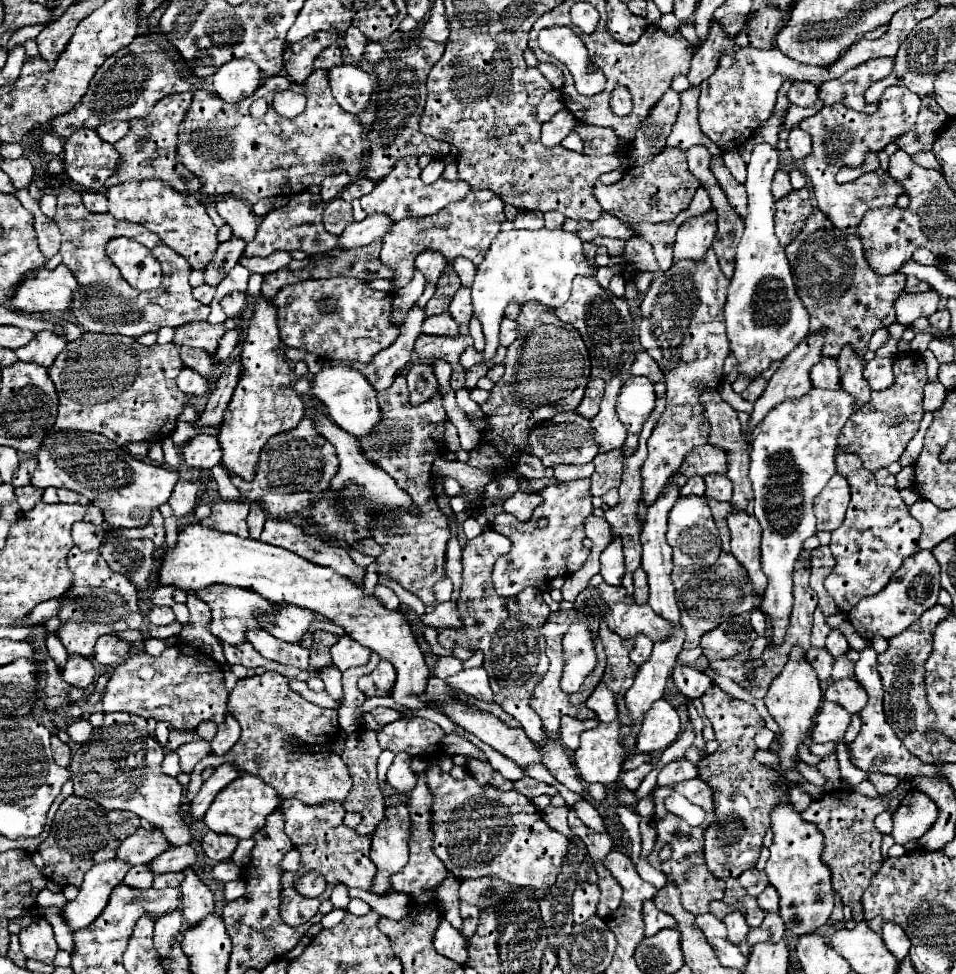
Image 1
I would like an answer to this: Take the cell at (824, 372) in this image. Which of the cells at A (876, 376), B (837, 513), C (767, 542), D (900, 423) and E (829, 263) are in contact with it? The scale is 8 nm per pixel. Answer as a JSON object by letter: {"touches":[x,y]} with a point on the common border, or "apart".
{"A":"apart","B":"apart","C":{"touches":[826,388]},"D":"apart","E":{"touches":[830,356]}}

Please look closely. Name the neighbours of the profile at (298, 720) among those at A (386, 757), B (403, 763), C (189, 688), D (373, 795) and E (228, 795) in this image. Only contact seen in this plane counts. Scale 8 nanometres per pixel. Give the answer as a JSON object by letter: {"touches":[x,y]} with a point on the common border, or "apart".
{"A":"apart","B":"apart","C":{"touches":[226,703]},"D":{"touches":[350,776]},"E":{"touches":[265,783]}}

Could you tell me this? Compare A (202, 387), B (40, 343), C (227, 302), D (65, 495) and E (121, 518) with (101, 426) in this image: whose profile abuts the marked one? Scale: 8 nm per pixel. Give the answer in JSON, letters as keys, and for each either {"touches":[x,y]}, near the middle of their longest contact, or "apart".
{"A":{"touches":[178,385]},"B":{"touches":[57,354]},"C":"apart","D":"apart","E":{"touches":[74,431]}}

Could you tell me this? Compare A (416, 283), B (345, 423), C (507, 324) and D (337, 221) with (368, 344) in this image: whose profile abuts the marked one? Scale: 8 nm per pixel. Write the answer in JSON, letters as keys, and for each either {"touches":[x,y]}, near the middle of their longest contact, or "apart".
{"A":{"touches":[392,301]},"B":{"touches":[333,361]},"C":"apart","D":"apart"}

